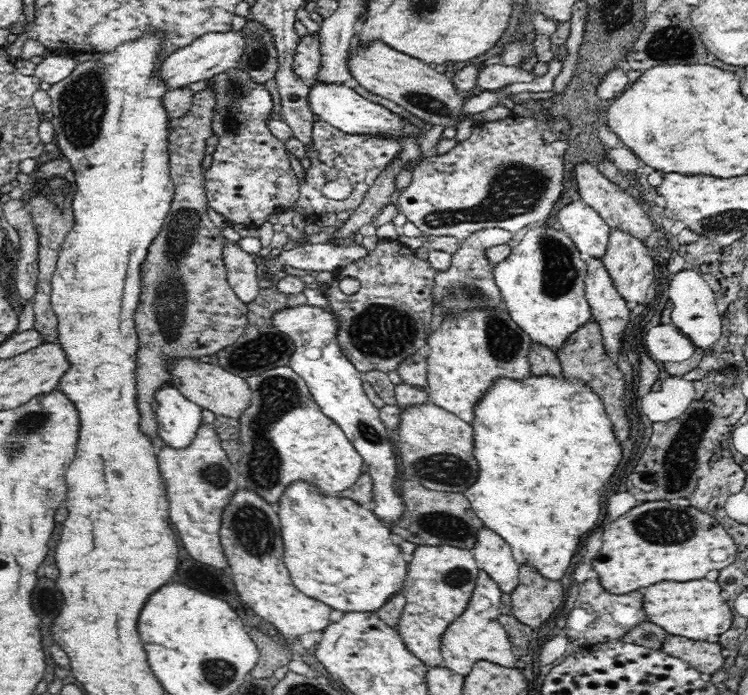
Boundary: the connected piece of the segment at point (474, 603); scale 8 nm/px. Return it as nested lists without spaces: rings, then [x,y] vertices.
[[[479,569],[475,589],[472,591],[466,610],[442,633],[442,666],[465,677],[477,660],[488,660],[500,666],[516,667],[516,656],[512,653],[512,643],[508,633],[499,623],[501,598],[503,592],[484,570]]]

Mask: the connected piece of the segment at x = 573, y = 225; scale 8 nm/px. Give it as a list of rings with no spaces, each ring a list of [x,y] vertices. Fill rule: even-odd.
[[[582,200],[572,201],[559,210],[558,219],[584,261],[590,257],[603,258],[611,228],[594,208]]]

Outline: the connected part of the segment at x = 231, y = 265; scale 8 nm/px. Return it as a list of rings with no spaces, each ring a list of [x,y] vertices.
[[[225,239],[223,263],[227,270],[227,279],[234,293],[245,304],[257,298],[260,286],[256,276],[256,258],[252,253],[244,251],[236,242]]]

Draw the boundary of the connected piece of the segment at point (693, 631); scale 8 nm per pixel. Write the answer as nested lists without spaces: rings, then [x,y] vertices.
[[[706,578],[694,582],[660,582],[642,588],[640,592],[644,592],[644,610],[650,622],[664,628],[668,635],[706,641],[708,636],[722,634],[732,628],[732,614],[728,604],[720,596],[722,588],[718,586],[718,582],[710,582]]]

